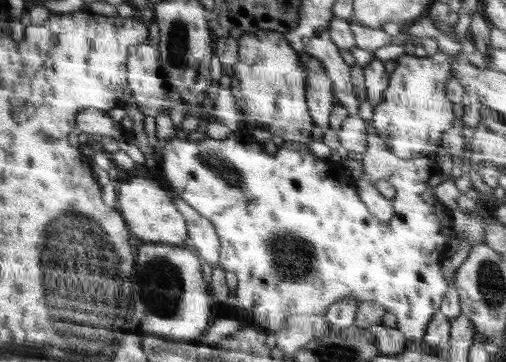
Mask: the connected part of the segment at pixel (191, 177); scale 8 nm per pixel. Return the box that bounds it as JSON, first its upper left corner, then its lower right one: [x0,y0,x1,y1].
[162,121,453,342]

